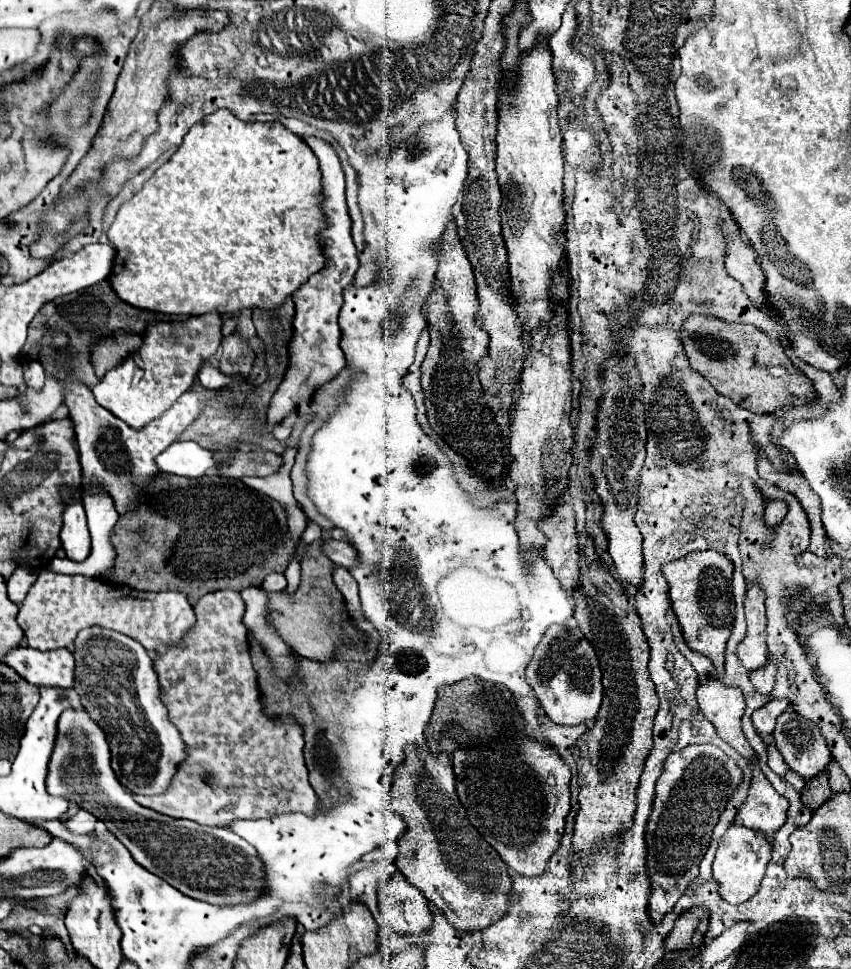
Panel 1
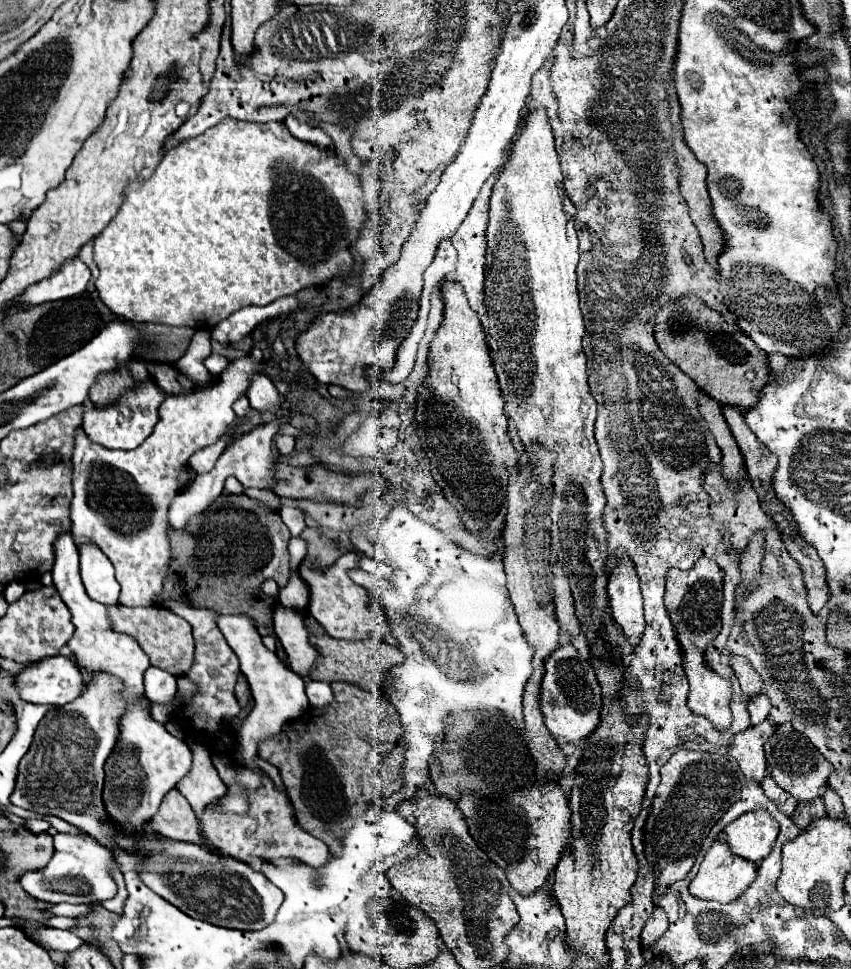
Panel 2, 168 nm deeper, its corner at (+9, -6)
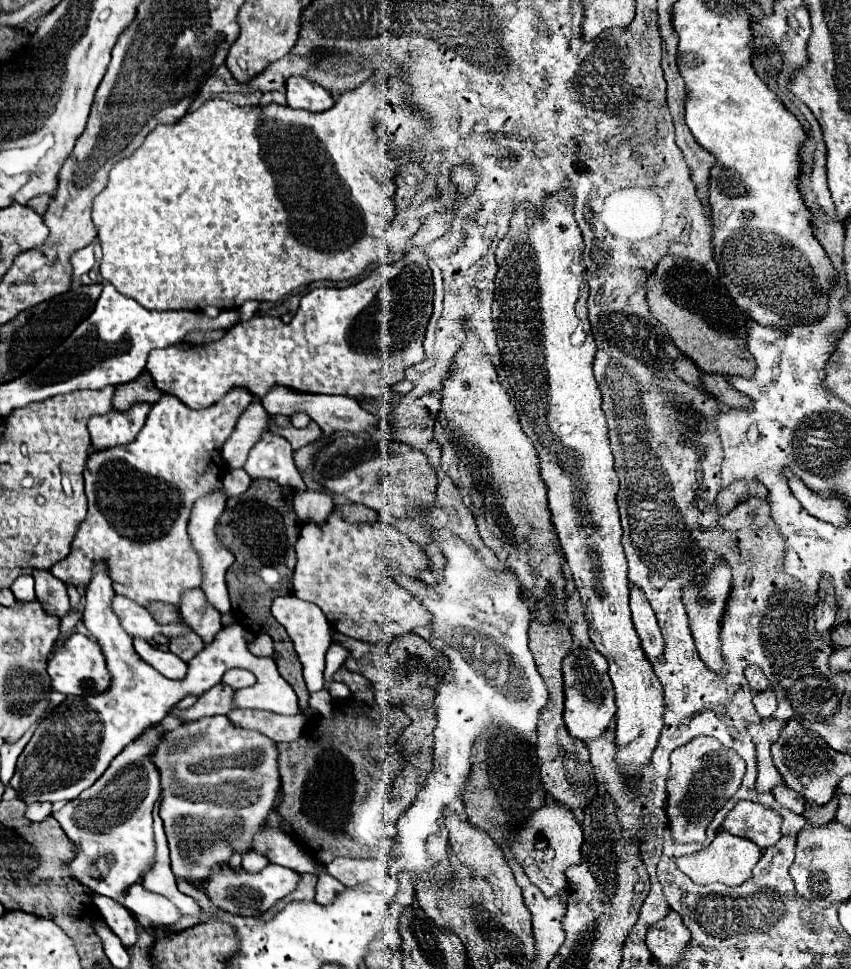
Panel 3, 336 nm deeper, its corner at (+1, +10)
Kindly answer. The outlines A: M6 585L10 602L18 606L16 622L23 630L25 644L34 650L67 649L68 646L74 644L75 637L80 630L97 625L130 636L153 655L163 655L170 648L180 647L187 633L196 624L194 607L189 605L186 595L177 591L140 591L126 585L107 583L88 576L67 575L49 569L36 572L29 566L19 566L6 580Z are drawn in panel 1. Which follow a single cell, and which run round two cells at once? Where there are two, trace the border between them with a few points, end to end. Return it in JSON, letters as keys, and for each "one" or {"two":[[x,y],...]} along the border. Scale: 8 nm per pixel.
{"A":{"two":[[37,572],[34,581],[18,606]]}}

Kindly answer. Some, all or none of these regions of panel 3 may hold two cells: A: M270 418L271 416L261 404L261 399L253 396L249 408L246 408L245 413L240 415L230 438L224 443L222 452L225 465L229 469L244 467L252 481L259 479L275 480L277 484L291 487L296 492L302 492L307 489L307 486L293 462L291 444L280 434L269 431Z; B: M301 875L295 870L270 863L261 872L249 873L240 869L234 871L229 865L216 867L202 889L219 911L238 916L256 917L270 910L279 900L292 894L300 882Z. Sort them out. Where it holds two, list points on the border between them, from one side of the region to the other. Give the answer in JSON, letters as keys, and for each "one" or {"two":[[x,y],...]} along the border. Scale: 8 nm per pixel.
{"A":{"two":[[268,431],[249,450],[244,467]]},"B":"one"}

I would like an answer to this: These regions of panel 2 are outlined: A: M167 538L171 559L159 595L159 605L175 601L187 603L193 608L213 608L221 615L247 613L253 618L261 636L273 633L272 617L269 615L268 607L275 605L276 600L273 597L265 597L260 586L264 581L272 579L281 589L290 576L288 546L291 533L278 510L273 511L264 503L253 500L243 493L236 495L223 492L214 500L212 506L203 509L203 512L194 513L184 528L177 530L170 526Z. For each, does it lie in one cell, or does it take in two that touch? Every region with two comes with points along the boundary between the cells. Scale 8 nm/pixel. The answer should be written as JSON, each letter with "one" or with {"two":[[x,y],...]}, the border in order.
{"A":"one"}

